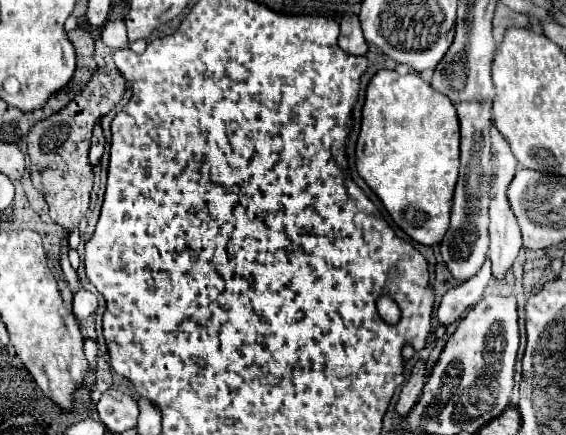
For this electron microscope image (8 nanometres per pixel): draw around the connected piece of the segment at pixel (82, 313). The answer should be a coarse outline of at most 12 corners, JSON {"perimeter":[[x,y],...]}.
{"perimeter":[[79,289],[73,313],[79,321],[95,315],[99,301],[91,291]]}

